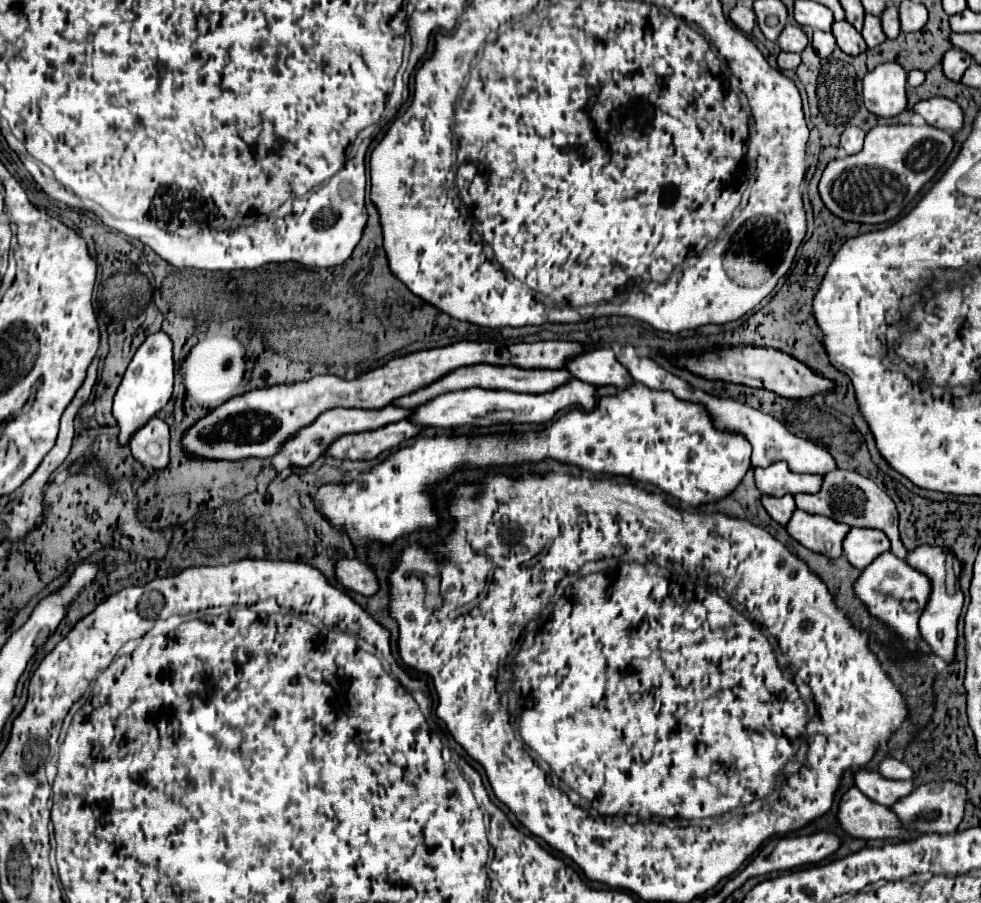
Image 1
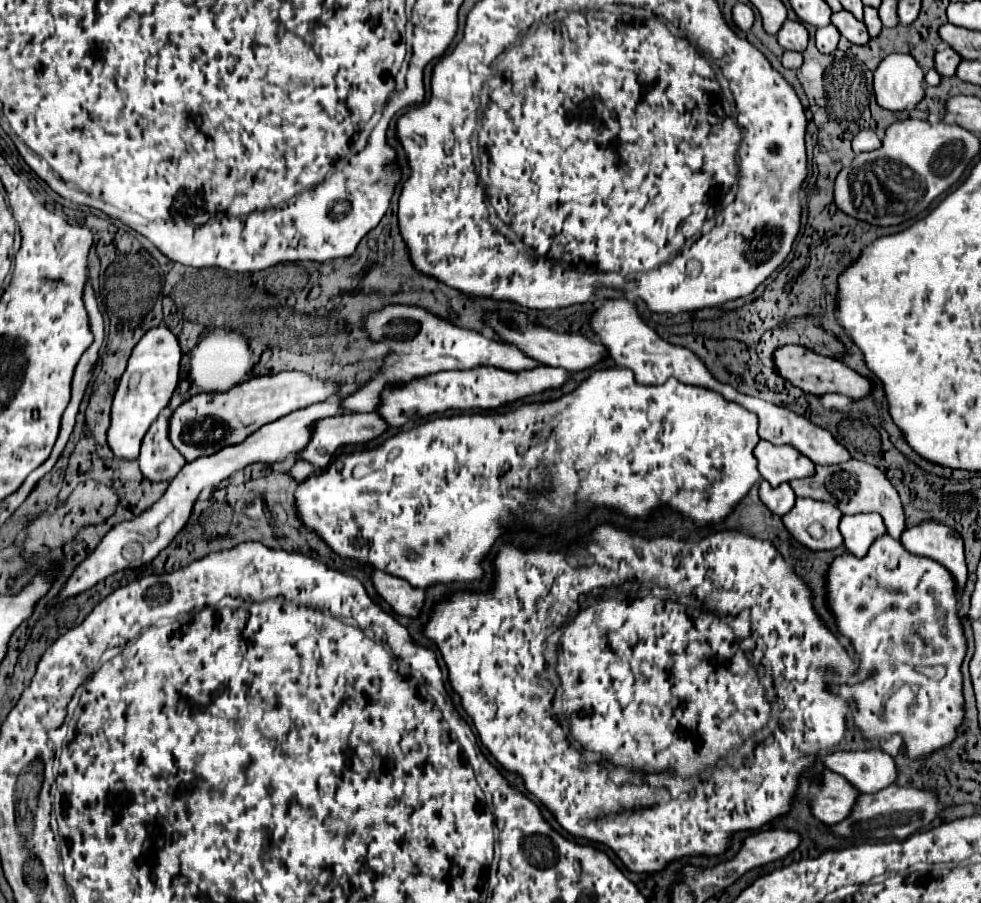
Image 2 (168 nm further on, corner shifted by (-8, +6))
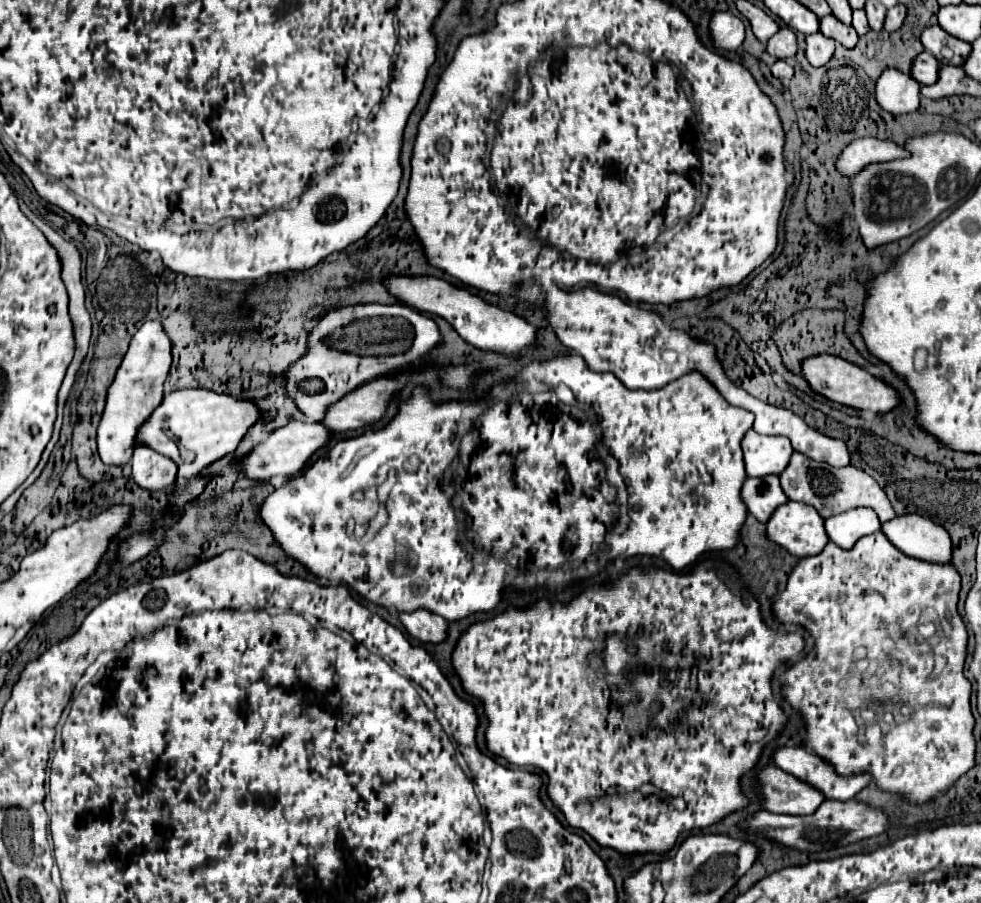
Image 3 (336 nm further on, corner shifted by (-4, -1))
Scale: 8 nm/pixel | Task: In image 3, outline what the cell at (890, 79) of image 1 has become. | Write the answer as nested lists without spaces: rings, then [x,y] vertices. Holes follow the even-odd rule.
[[[886,69],[876,81],[876,101],[892,115],[914,113],[920,105],[920,85],[908,73]]]

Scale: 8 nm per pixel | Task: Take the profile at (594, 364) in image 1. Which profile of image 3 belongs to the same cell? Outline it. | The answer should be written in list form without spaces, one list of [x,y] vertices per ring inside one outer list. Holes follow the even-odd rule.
[[[386,275],[382,279],[382,285],[400,303],[414,307],[420,313],[440,315],[456,329],[456,333],[464,341],[468,341],[478,349],[492,349],[500,353],[524,353],[534,343],[536,329],[528,321],[524,321],[522,317],[510,311],[494,307],[486,303],[482,297],[472,295],[470,291],[460,289],[444,279],[430,277],[430,275]]]

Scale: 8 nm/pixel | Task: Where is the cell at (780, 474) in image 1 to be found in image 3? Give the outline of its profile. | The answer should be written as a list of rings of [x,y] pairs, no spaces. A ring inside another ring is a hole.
[[[750,429],[742,439],[742,451],[746,475],[764,477],[770,473],[782,473],[794,449],[786,437],[766,437]]]

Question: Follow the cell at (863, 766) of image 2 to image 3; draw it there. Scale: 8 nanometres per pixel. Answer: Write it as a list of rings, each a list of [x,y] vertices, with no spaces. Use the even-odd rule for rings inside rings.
[[[778,747],[772,753],[772,761],[782,771],[794,773],[794,777],[802,777],[802,781],[810,781],[810,785],[814,785],[826,799],[848,801],[870,783],[868,773],[840,777],[832,765],[800,747]]]

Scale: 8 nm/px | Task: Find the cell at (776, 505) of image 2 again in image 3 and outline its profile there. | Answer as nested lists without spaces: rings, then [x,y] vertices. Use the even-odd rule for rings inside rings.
[[[748,477],[742,485],[742,501],[750,515],[754,515],[758,521],[766,523],[768,517],[788,501],[784,495],[778,477]]]

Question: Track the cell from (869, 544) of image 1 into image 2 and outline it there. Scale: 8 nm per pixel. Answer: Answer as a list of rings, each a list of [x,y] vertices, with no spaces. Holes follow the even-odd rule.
[[[858,514],[858,516],[844,516],[840,522],[840,532],[844,536],[844,548],[862,558],[866,550],[874,544],[874,538],[886,534],[886,526],[880,514]]]

